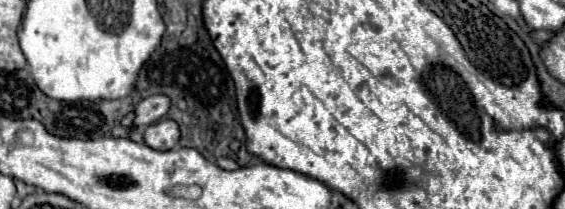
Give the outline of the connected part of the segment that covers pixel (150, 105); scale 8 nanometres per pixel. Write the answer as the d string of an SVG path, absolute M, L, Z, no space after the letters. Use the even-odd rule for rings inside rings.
M161 94L149 96L149 98L141 100L135 106L135 120L133 120L133 124L137 128L145 128L145 126L157 122L159 118L163 118L167 114L169 106L171 106L171 100L167 96L161 96Z

